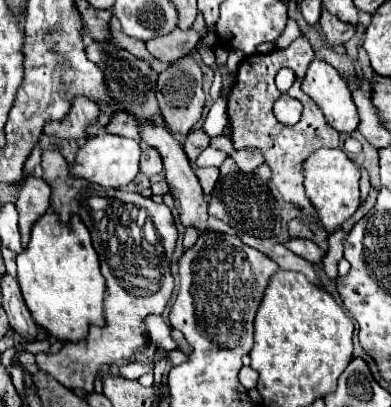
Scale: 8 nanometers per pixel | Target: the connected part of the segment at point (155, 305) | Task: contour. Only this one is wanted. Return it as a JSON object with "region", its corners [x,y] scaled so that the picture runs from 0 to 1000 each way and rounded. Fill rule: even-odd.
{"region":[[[110,369],[105,378],[105,408],[110,408],[110,442],[130,462],[130,516],[151,531],[161,550],[176,550],[182,526],[197,526],[212,550],[228,560],[238,609],[253,624],[258,639],[258,668],[274,688],[274,717],[269,717],[269,786],[274,801],[263,806],[233,806],[228,826],[202,840],[171,840],[146,870],[95,870],[95,899],[130,919],[146,939],[156,939],[166,953],[217,953],[238,958],[243,924],[253,919],[258,899],[294,894],[320,899],[325,889],[340,889],[355,870],[355,855],[381,840],[381,816],[371,811],[371,781],[396,771],[417,771],[437,722],[442,722],[442,678],[437,678],[437,634],[448,619],[453,595],[453,555],[437,531],[437,516],[422,501],[396,501],[386,486],[366,486],[345,472],[315,472],[289,462],[258,462],[243,452],[223,452],[217,442],[176,432],[176,408],[151,369]]]}

